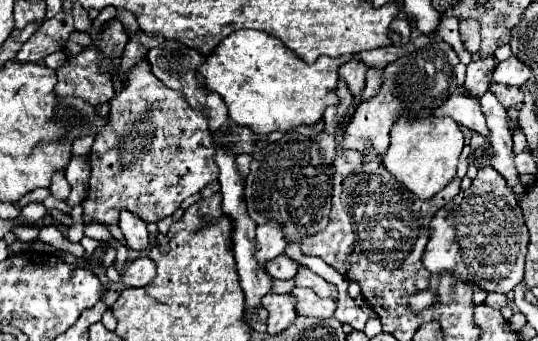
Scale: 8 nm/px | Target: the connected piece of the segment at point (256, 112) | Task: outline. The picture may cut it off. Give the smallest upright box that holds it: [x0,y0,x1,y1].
[198,30,353,136]

